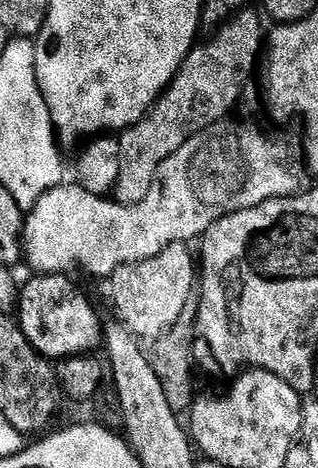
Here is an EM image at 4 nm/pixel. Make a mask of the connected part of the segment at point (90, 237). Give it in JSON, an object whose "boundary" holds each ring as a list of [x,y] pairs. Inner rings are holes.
{"boundary":[[[226,120],[217,122],[213,126],[208,126],[205,130],[200,130],[195,136],[191,136],[187,140],[187,144],[183,144],[183,148],[179,148],[179,152],[175,152],[171,156],[167,156],[167,160],[163,160],[163,164],[157,173],[157,179],[151,184],[151,192],[147,192],[147,196],[139,204],[134,206],[125,206],[116,200],[110,200],[108,197],[92,194],[87,192],[83,187],[76,184],[62,184],[51,188],[40,198],[28,211],[25,216],[25,240],[23,243],[23,258],[29,266],[38,275],[42,274],[64,274],[68,275],[69,270],[82,270],[85,274],[90,274],[93,278],[108,279],[119,268],[128,266],[131,262],[142,262],[151,256],[159,256],[159,252],[163,252],[163,248],[167,248],[176,242],[186,244],[192,243],[194,240],[200,239],[211,228],[211,224],[215,224],[219,220],[223,220],[223,216],[231,216],[238,214],[240,210],[247,208],[255,208],[259,204],[263,204],[269,198],[291,198],[294,194],[302,189],[301,182],[297,179],[297,174],[293,171],[291,163],[285,159],[285,154],[281,151],[281,146],[277,142],[272,142],[259,127],[253,122],[233,122],[234,120]]]}

